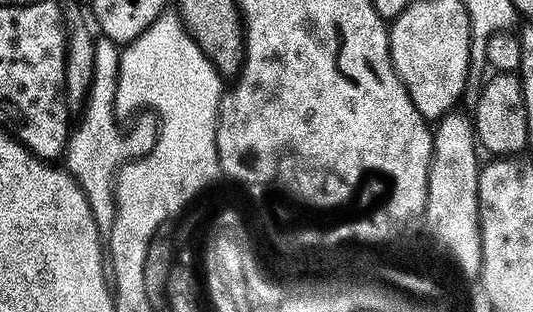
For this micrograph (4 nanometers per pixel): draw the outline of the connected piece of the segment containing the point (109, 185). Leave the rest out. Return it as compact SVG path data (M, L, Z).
M106 36L97 38L95 40L95 64L92 65L92 81L86 105L73 124L64 152L64 160L66 159L64 170L80 185L84 197L88 197L88 209L92 209L92 217L96 221L98 235L104 241L109 240L112 225L116 221L114 188L118 171L131 157L139 154L133 137L125 135L118 128L120 120L114 113L119 73L119 44L114 43Z

